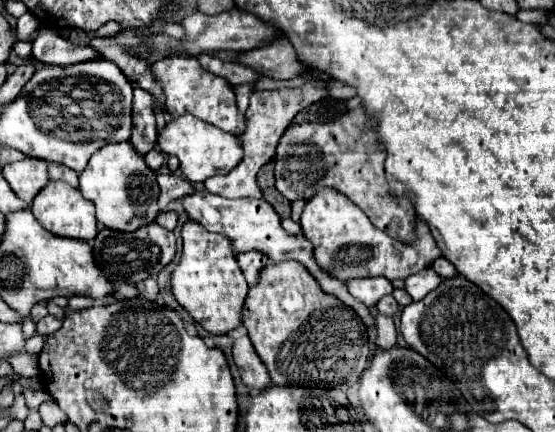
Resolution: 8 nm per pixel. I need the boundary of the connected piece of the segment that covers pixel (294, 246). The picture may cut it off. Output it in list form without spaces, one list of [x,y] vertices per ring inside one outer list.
[[[195,190],[193,194],[187,194],[181,198],[181,204],[185,208],[185,212],[189,214],[191,220],[199,222],[203,228],[207,228],[209,232],[217,232],[227,236],[233,242],[233,248],[237,252],[247,252],[247,250],[259,250],[263,254],[267,254],[273,262],[285,262],[285,260],[297,260],[301,262],[311,274],[313,278],[319,282],[319,286],[329,292],[335,294],[341,302],[345,302],[347,306],[351,306],[367,326],[373,326],[373,318],[369,314],[369,310],[365,306],[361,306],[361,302],[357,302],[349,292],[347,286],[335,278],[331,278],[329,274],[325,274],[313,258],[313,246],[309,240],[305,240],[303,234],[287,234],[281,228],[281,218],[277,216],[277,212],[273,210],[271,204],[267,204],[265,200],[247,200],[247,198],[237,198],[237,200],[229,200],[229,198],[221,198],[215,194],[209,194],[207,190]]]

